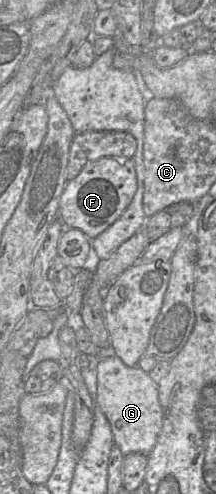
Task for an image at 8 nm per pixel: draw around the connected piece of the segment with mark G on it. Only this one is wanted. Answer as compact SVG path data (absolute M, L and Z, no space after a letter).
M117 356L102 357L97 366L97 403L111 426L114 444L125 456L130 453L149 455L156 445L163 426L163 411L159 402L158 385L140 367L129 367Z

